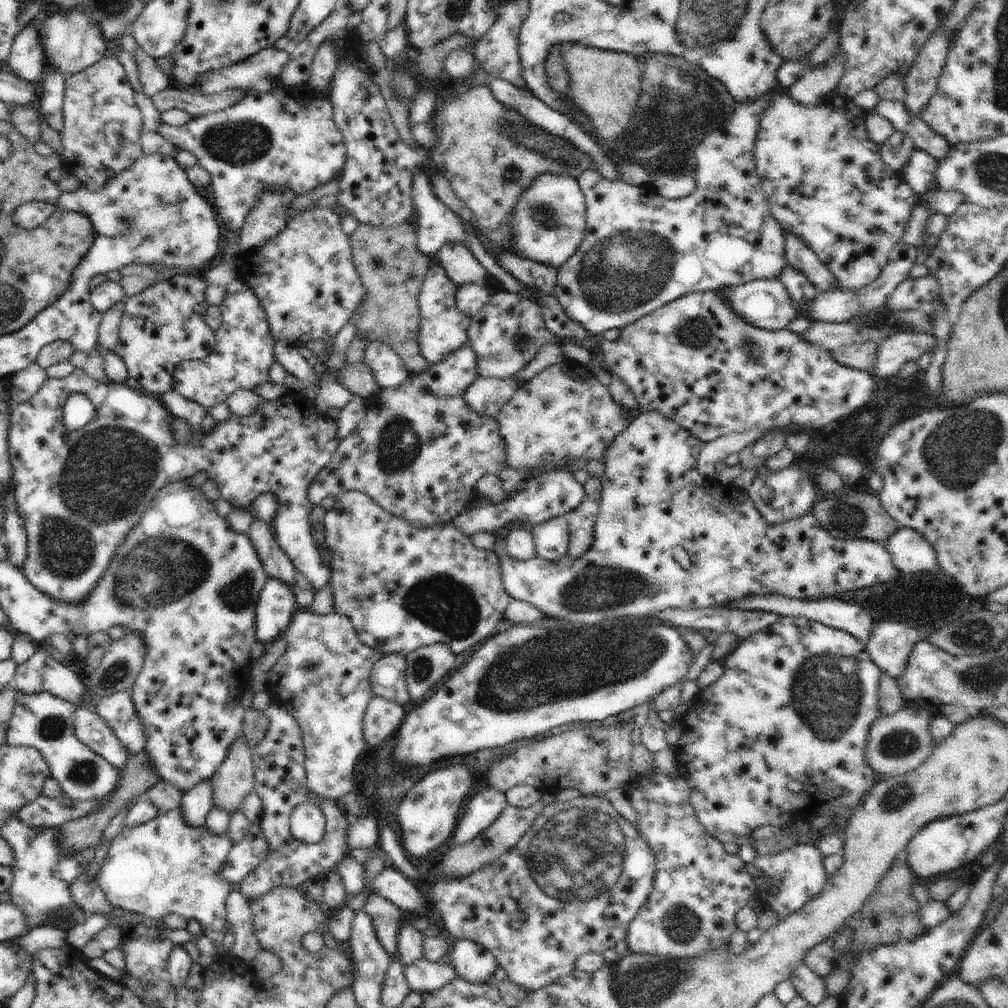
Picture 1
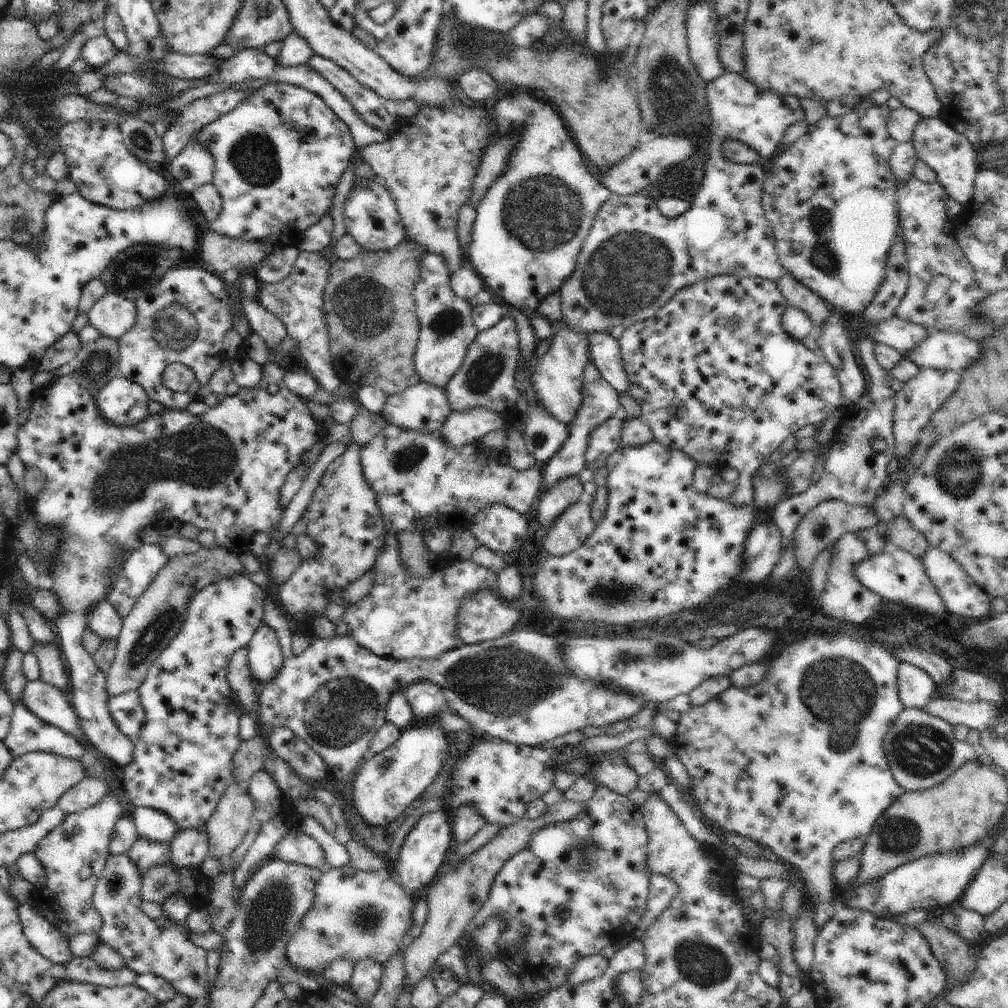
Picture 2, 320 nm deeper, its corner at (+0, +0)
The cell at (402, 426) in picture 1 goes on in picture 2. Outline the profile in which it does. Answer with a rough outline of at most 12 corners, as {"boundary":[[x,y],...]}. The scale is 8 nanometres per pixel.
{"boundary":[[388,425],[362,447],[387,532],[526,517],[545,463]]}

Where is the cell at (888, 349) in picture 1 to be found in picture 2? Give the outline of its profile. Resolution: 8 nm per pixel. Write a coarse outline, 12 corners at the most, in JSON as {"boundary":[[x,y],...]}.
{"boundary":[[930,331],[903,353],[919,368],[963,372],[982,358],[980,341]]}

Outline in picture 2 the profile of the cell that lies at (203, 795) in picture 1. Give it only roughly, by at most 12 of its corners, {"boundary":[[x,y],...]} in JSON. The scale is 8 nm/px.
{"boundary":[[204,827],[179,830],[169,844],[173,868],[200,870]]}

